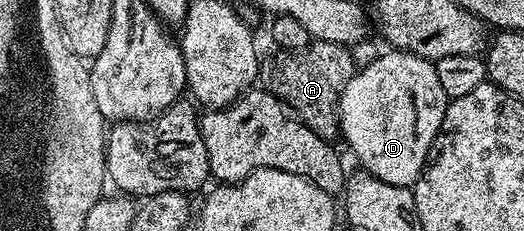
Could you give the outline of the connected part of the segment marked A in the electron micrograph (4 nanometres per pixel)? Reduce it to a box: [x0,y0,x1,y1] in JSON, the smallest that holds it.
[266,39,357,141]

